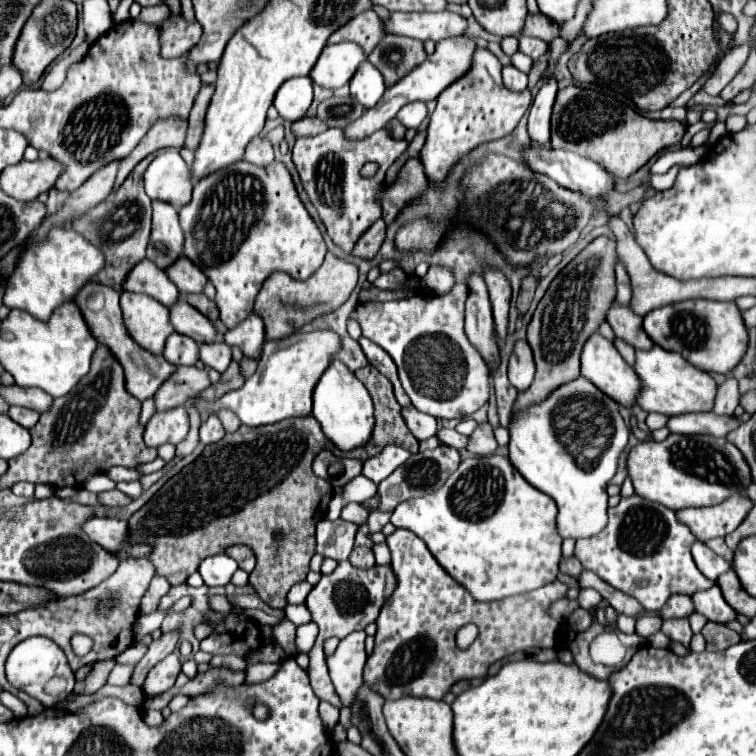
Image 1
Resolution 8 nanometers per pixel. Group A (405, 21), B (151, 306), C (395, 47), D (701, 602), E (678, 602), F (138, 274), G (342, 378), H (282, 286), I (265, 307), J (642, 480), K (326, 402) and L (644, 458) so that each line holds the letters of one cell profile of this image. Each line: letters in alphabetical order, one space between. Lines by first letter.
A
B
C
D
E
F
G K
H I
J L

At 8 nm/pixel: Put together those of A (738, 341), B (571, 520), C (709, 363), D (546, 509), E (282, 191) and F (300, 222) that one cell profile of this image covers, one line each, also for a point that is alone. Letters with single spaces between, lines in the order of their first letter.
A C
B
D
E F

